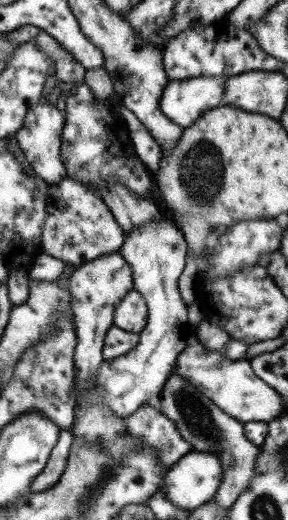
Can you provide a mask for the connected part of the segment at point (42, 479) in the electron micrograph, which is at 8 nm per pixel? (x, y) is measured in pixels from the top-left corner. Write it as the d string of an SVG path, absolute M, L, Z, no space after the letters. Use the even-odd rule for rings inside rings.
M60 428L60 436L56 446L52 448L49 460L41 474L33 481L30 486L29 493L42 493L53 488L64 473L68 455L70 455L70 447L72 447L72 439L74 439L71 431L62 430Z

